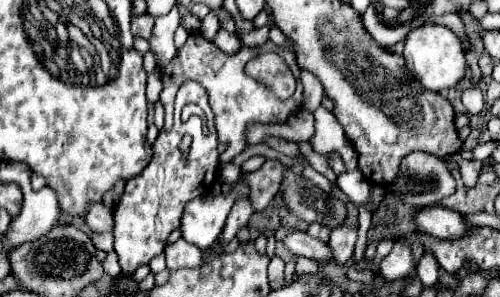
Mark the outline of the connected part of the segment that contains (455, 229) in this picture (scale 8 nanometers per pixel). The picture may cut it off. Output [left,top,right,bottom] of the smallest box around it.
[414,205,468,239]

